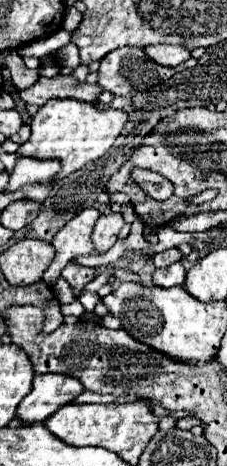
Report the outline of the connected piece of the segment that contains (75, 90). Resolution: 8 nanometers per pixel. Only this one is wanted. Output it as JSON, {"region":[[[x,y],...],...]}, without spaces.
{"region":[[[56,75],[54,79],[40,77],[40,81],[34,87],[20,91],[18,95],[26,103],[34,103],[34,105],[44,105],[48,99],[78,99],[78,101],[94,103],[102,91],[104,89],[98,83],[88,85],[88,83],[76,81],[74,77]]]}

